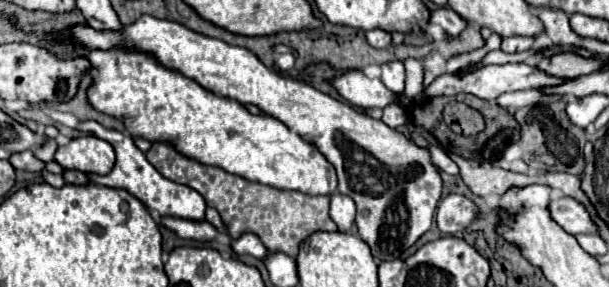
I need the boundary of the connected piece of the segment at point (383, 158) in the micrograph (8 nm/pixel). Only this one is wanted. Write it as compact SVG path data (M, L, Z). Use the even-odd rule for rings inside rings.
M141 16L121 30L95 30L89 24L75 24L61 34L47 32L45 40L49 46L69 42L83 50L111 50L123 46L151 54L159 64L195 80L205 90L241 104L255 104L267 116L281 120L335 166L337 190L349 194L357 204L355 222L359 236L371 248L377 262L401 258L401 254L431 228L437 202L441 200L441 176L427 150L419 148L409 136L391 130L381 120L373 120L301 80L275 74L247 48L231 46L223 40L193 32L183 24L155 16Z

